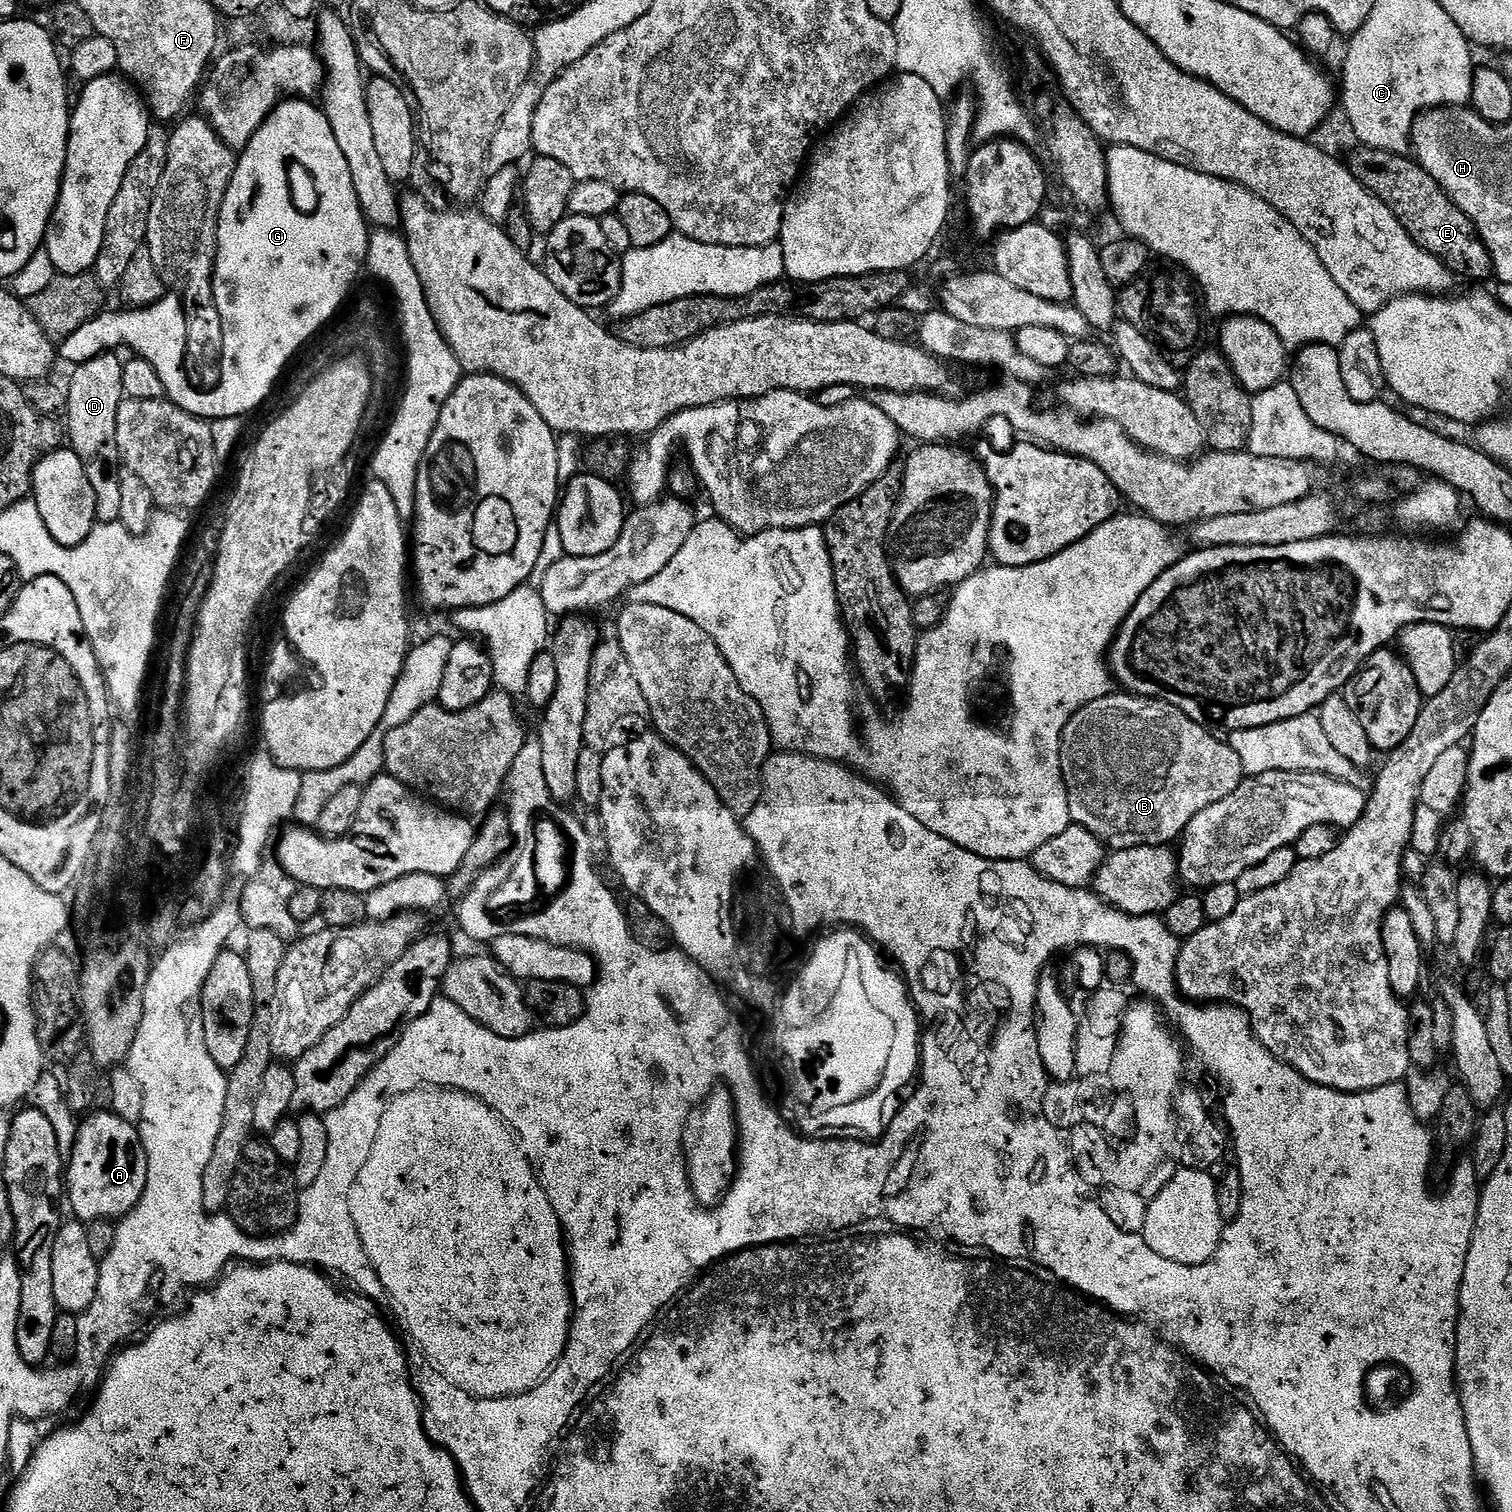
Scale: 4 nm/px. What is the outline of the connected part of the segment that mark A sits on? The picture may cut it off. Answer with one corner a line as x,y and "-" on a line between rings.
111,1110
98,1111
93,1111
77,1130
72,1159
66,1164
66,1200
72,1203
71,1215
81,1222
116,1222
133,1212
142,1198
148,1159
137,1125
123,1121

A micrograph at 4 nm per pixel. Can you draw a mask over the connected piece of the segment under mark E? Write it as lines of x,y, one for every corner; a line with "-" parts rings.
1356,146
1352,157
1346,160
1348,168
1366,186
1371,196
1376,196
1402,222
1406,234
1418,242
1434,258
1438,258
1457,277
1465,276
1468,280
1492,280
1492,259
1488,248
1482,242
1474,222
1458,210
1458,206
1426,174
1421,164
1416,163
1411,155
1398,152
1387,152
1377,148

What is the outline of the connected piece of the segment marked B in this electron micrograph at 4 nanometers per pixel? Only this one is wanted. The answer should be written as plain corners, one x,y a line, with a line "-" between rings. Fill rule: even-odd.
1116,690
1111,696
1100,696
1096,700
1081,703
1077,708
1080,709
1065,722
1064,733
1061,734
1060,745
1058,745
1060,753
1058,767
1064,775
1064,785
1068,795
1068,815
1071,823
1084,827
1097,839
1106,842
1109,849
1168,846
1179,841
1193,818
1202,814
1202,810
1206,810
1206,806
1214,806
1214,802
1222,802
1222,798
1226,798
1226,794
1234,794
1234,790
1238,790
1238,786
1246,779
1242,758
1238,758
1238,754
1234,754
1231,743
1224,741
1223,744
1218,737
1211,736
1211,734
1216,734
1209,731
1205,725
1194,722
1194,718
1182,714
1182,710
1178,710
1178,706
1170,706
1170,702
1152,700
1148,696
1138,696
1123,690

